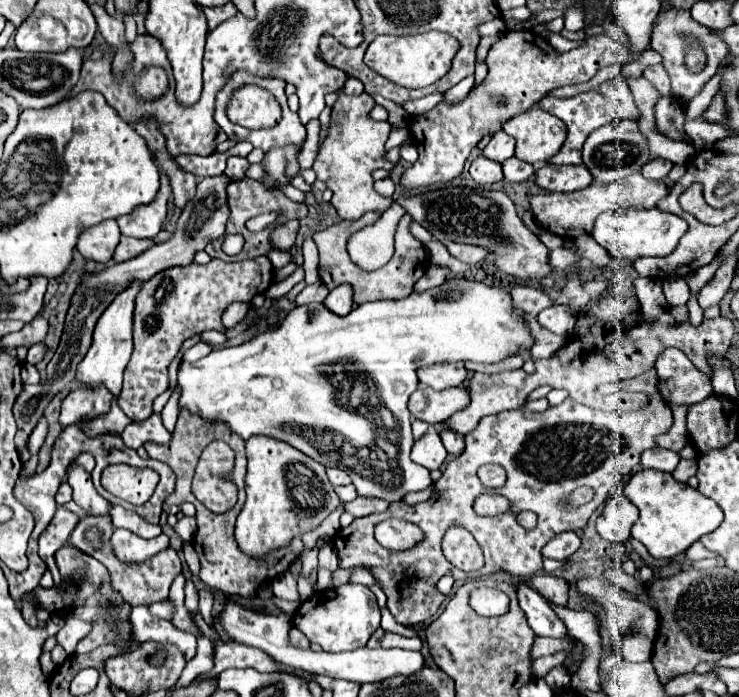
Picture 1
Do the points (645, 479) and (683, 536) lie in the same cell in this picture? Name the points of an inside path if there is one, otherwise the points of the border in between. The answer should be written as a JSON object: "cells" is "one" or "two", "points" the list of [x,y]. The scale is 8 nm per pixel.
{"cells":"one","points":[[663,517],[672,530]]}

